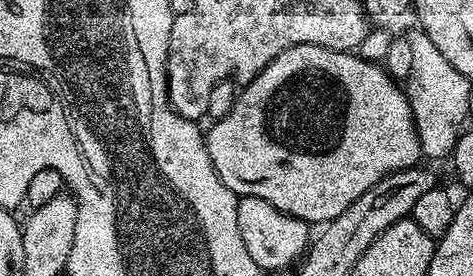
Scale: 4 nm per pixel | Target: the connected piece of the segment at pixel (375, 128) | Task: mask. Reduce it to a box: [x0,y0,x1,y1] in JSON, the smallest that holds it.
[205,44,421,224]

